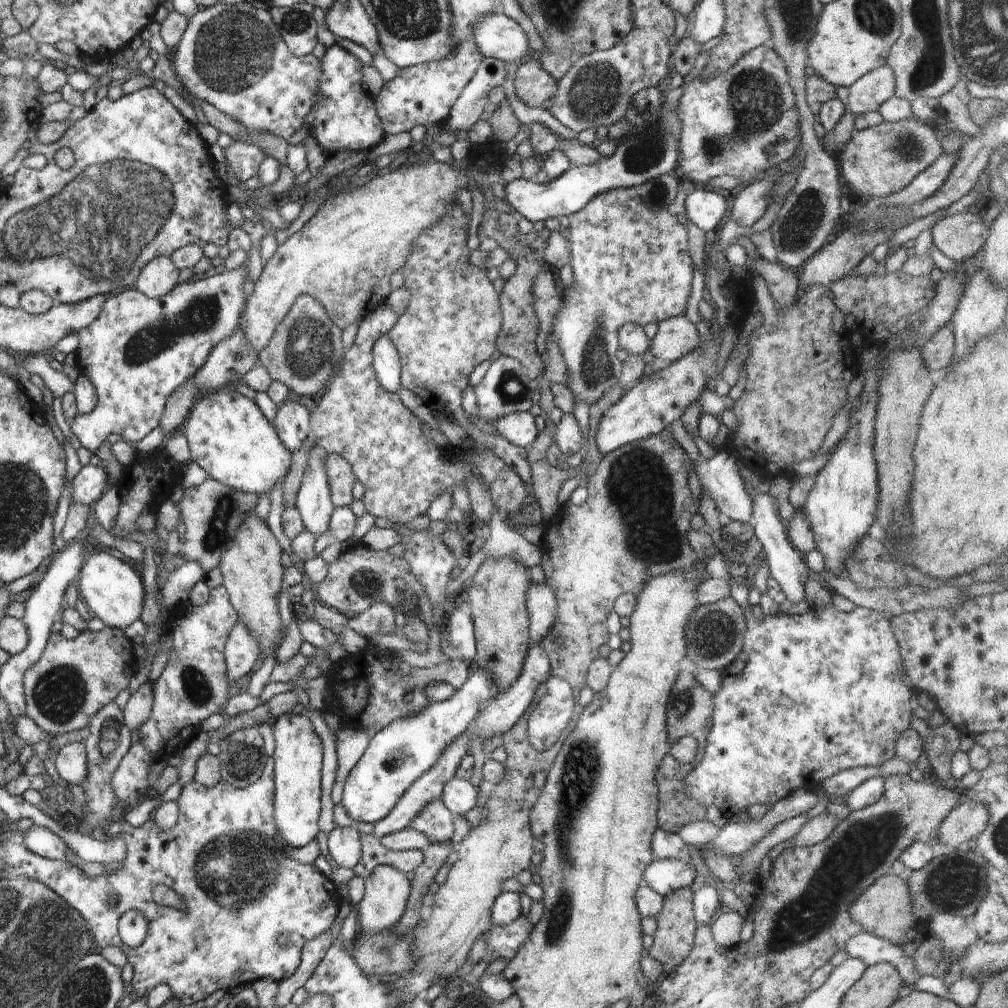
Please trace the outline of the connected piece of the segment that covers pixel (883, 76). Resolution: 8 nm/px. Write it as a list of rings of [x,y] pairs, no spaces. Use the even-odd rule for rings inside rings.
[[[889,64],[879,66],[877,69],[862,75],[854,84],[849,86],[850,94],[844,101],[846,108],[854,115],[878,111],[880,105],[885,103],[895,93],[895,74]]]

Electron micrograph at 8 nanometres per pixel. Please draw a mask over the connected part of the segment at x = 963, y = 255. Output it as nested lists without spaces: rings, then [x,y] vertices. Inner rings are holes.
[[[967,209],[942,217],[931,229],[933,245],[957,263],[980,251],[990,231],[979,212]]]

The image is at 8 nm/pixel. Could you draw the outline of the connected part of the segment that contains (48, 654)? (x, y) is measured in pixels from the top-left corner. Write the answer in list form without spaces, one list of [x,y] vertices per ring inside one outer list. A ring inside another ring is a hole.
[[[105,626],[99,631],[87,628],[74,639],[65,639],[60,633],[51,634],[41,660],[24,673],[28,705],[25,714],[48,734],[85,728],[90,716],[106,707],[128,686],[134,674],[134,658],[126,650],[132,650],[132,642],[119,628]]]

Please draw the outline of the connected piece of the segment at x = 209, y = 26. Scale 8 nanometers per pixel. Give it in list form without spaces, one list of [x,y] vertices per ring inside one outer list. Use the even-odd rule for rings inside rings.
[[[221,1],[215,5],[205,6],[204,10],[198,11],[191,17],[192,20],[187,24],[182,38],[174,47],[174,53],[171,53],[173,69],[185,90],[192,97],[213,104],[220,112],[227,114],[232,120],[236,120],[236,122],[244,125],[249,133],[267,132],[268,134],[288,140],[296,130],[302,127],[306,114],[313,110],[313,102],[316,98],[316,94],[318,94],[319,82],[322,76],[321,62],[312,53],[299,57],[293,52],[289,52],[289,48],[278,32],[269,10],[254,8],[254,6],[247,1],[242,1],[235,5],[229,5]]]

